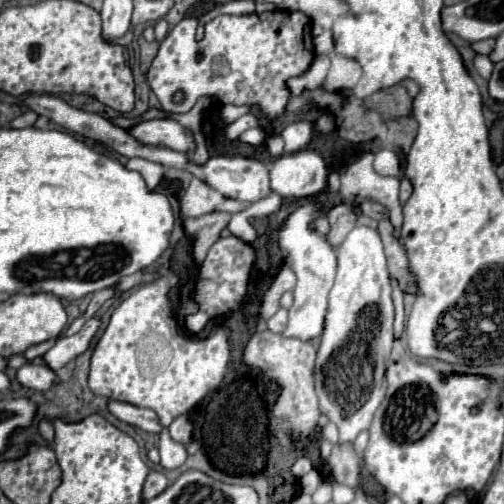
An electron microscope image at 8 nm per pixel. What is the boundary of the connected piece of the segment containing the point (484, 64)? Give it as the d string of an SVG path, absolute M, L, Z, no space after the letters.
M476 55L476 57L474 57L474 65L476 65L478 75L480 75L480 77L484 77L484 79L488 79L488 77L490 77L492 67L494 67L494 63L492 63L486 55Z

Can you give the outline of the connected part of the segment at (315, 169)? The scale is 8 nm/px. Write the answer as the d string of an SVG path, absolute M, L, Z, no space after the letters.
M304 149L270 163L272 189L286 199L314 197L326 189L328 167L320 153Z

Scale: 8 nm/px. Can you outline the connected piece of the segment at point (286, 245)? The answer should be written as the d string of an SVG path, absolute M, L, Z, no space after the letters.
M316 203L298 207L280 227L278 233L280 249L286 257L286 263L298 277L294 287L294 305L290 307L290 321L284 331L286 337L310 341L314 337L320 337L322 333L326 315L326 297L334 285L334 275L336 275L336 251L328 245L326 233L328 233L326 211Z

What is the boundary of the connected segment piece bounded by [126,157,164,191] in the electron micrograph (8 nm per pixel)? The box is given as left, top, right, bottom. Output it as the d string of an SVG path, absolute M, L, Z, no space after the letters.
M140 157L128 159L126 169L142 173L142 177L144 177L144 181L146 181L148 189L154 189L154 191L158 189L160 181L164 179L164 167L162 167L162 165L158 165L158 163L152 163L152 161L148 161L148 159L140 159Z

